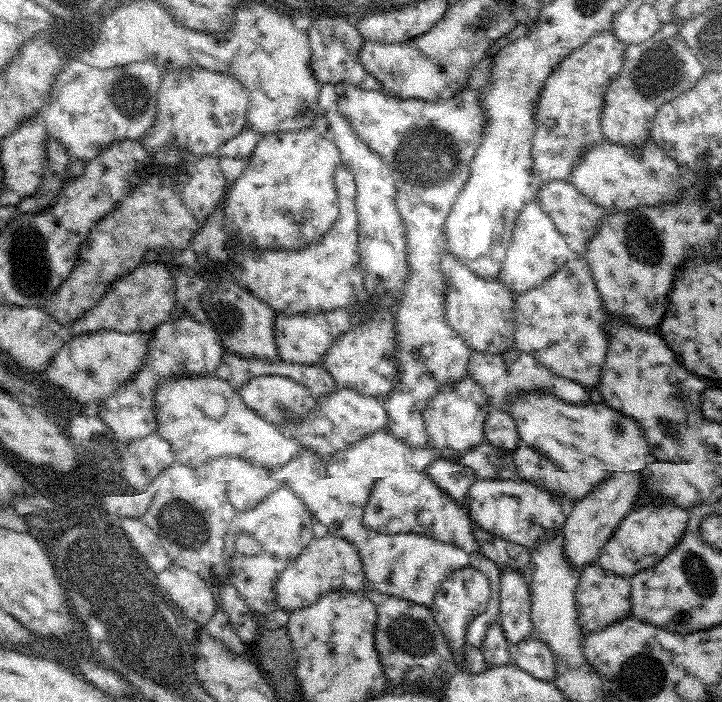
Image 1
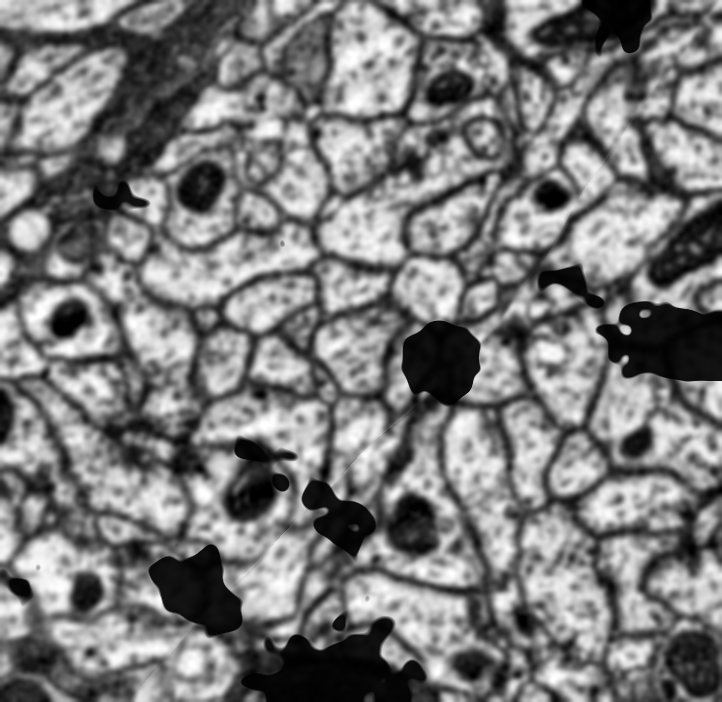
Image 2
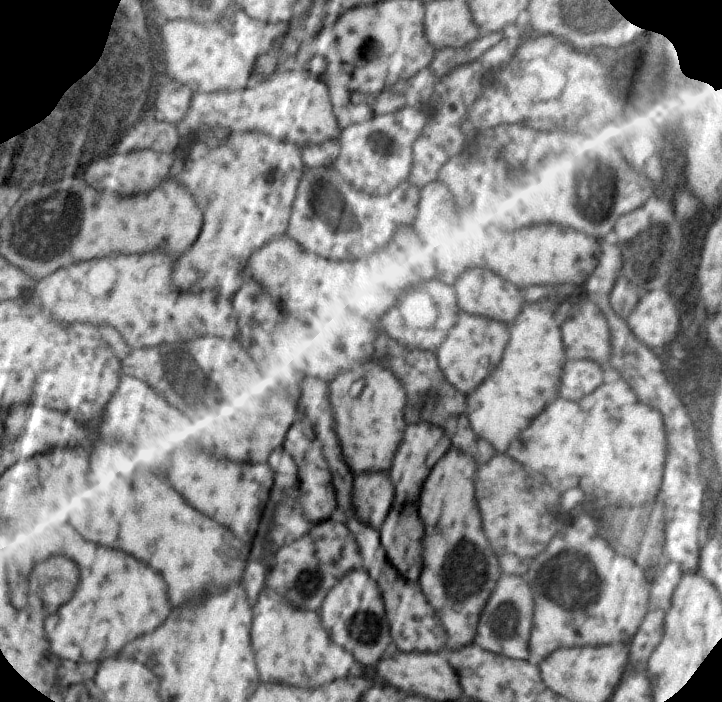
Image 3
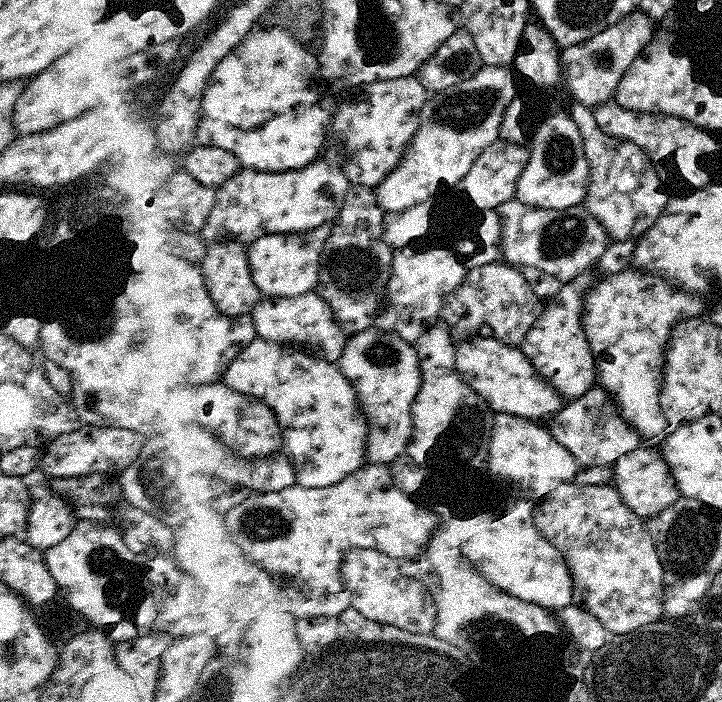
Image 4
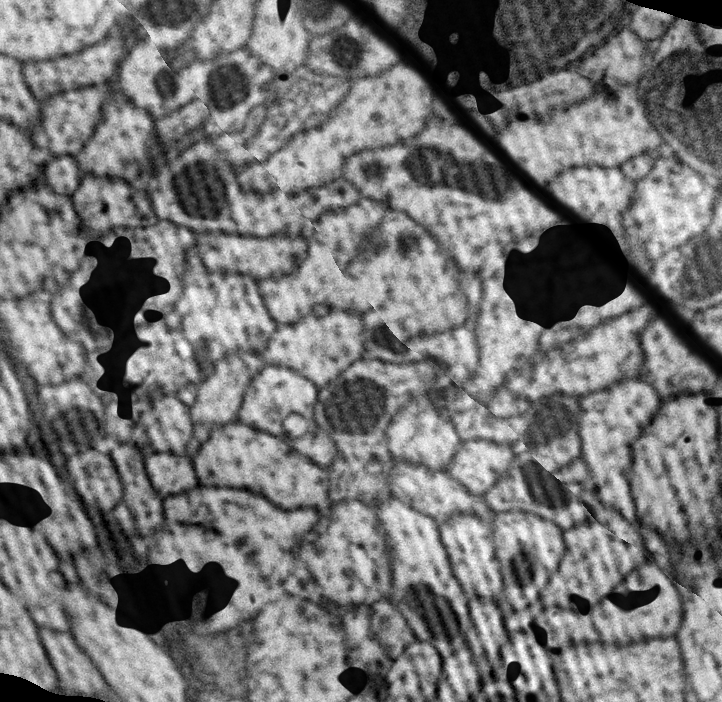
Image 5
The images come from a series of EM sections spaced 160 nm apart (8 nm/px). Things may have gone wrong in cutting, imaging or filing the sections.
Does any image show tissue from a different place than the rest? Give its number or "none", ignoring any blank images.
none

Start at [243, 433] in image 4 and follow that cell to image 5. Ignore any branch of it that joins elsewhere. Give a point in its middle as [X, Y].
[223, 253]

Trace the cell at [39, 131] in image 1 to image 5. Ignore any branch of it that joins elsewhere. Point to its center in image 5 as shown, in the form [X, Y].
[125, 145]

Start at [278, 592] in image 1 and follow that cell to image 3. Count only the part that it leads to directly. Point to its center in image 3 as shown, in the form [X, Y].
[518, 515]

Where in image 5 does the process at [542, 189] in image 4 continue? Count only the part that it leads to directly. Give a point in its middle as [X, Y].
[532, 548]

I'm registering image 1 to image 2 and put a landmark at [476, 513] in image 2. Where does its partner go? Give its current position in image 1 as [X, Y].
[493, 176]

